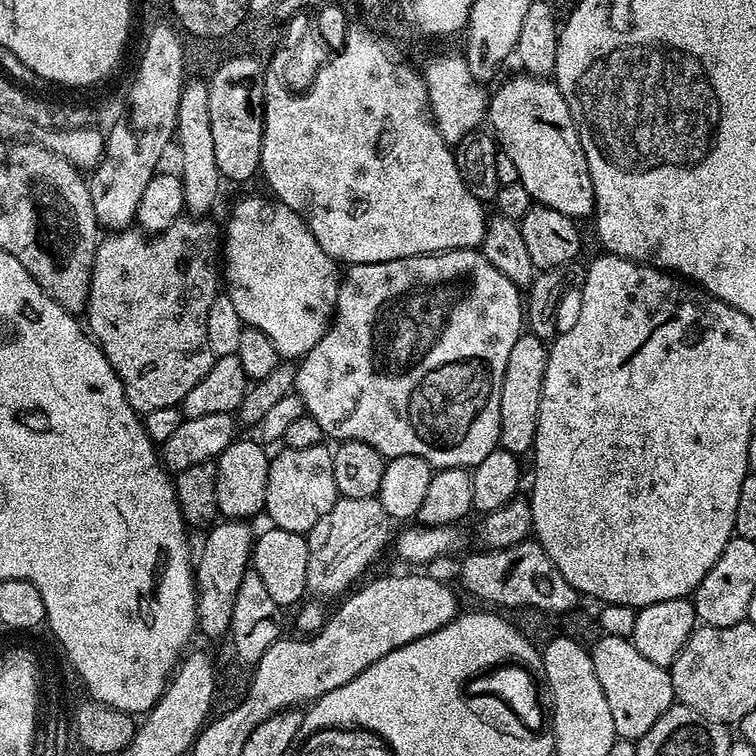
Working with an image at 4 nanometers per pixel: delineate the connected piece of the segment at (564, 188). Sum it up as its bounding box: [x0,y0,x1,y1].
[486,75,596,221]

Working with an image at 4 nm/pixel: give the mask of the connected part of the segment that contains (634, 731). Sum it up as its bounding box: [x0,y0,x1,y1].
[591,635,674,742]

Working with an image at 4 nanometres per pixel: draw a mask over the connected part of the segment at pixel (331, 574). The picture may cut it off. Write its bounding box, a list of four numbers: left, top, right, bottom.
[306,496,394,598]

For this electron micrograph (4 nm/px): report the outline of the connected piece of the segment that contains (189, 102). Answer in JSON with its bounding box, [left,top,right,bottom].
[175,79,222,218]

